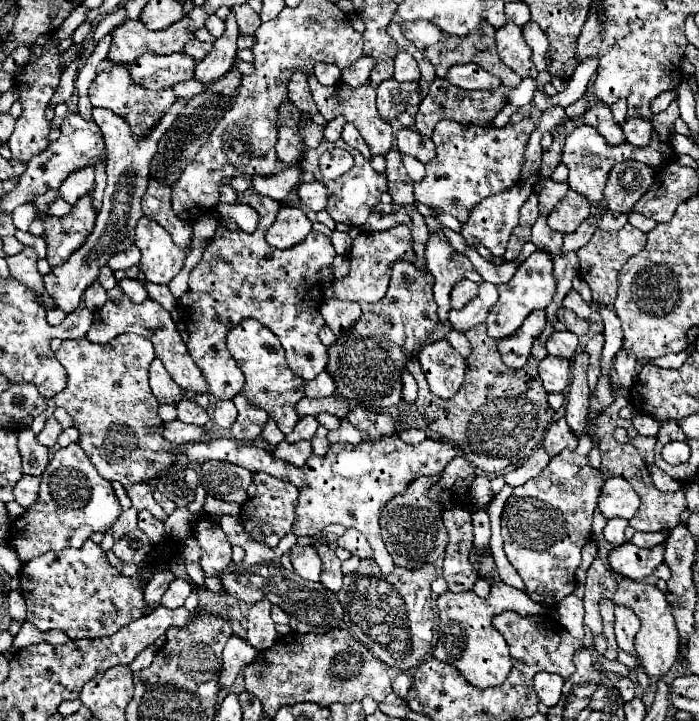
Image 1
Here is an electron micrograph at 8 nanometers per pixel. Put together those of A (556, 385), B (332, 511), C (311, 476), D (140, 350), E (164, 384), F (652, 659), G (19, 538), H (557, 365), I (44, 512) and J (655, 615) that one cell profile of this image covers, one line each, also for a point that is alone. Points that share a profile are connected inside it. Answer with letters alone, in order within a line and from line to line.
A H
B C
D
E
F J
G I

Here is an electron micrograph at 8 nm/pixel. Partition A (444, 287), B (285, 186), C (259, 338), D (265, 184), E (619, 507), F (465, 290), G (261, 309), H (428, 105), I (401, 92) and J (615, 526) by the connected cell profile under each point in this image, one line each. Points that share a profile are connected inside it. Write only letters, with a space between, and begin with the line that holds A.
A
B D
C
E
F
G
H
I
J

